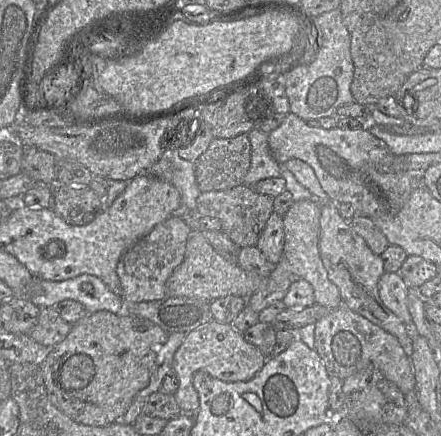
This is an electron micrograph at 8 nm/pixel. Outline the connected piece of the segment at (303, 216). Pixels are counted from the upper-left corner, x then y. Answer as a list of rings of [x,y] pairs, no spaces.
[[[311,200],[295,201],[283,218],[284,225],[284,248],[280,262],[287,264],[288,269],[296,276],[309,282],[314,290],[315,304],[327,308],[342,306],[342,298],[338,287],[328,278],[327,271],[322,263],[319,252],[320,236],[320,213],[319,203]]]

